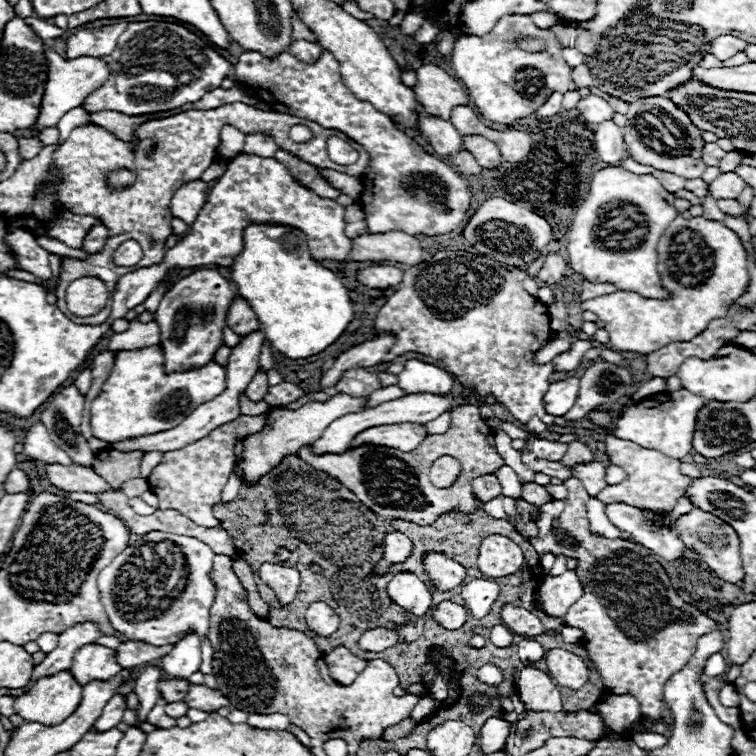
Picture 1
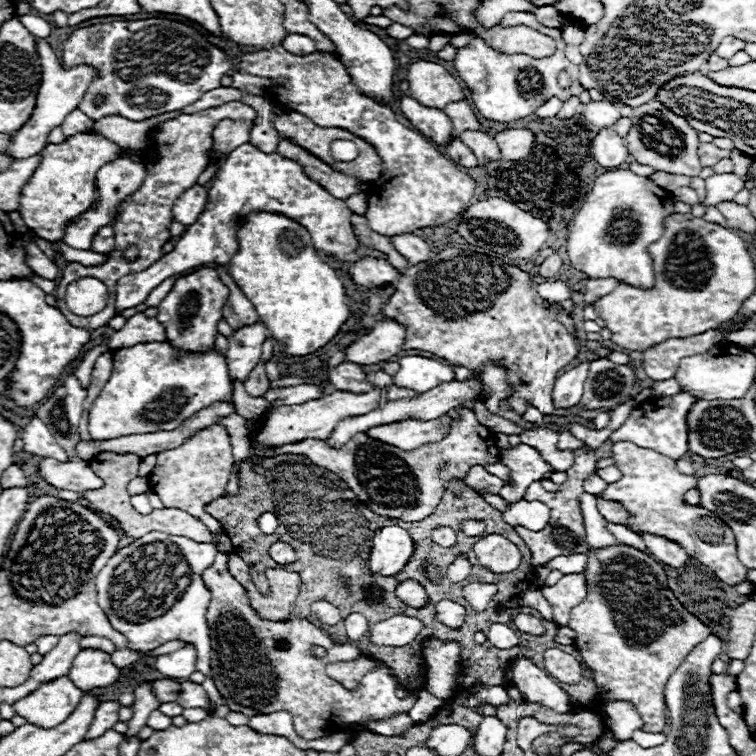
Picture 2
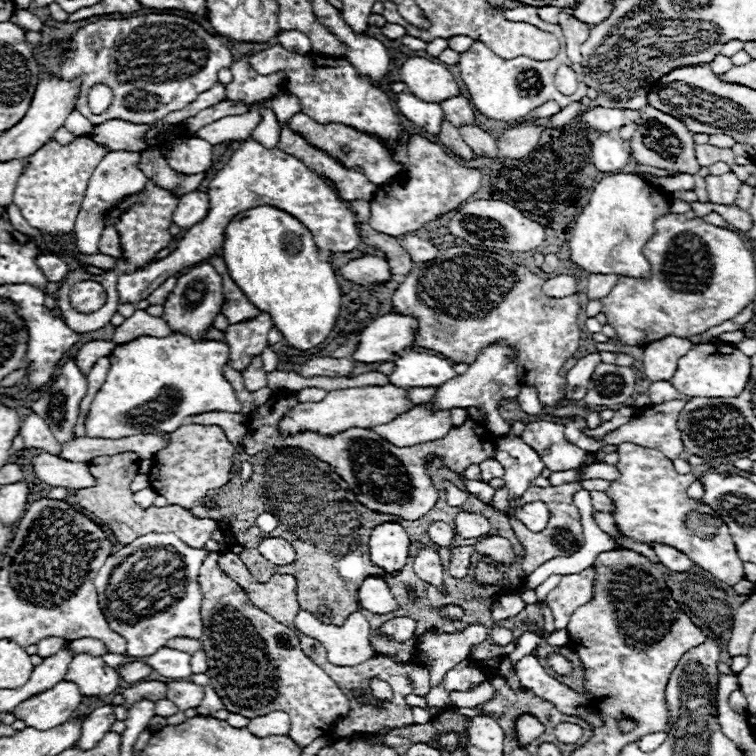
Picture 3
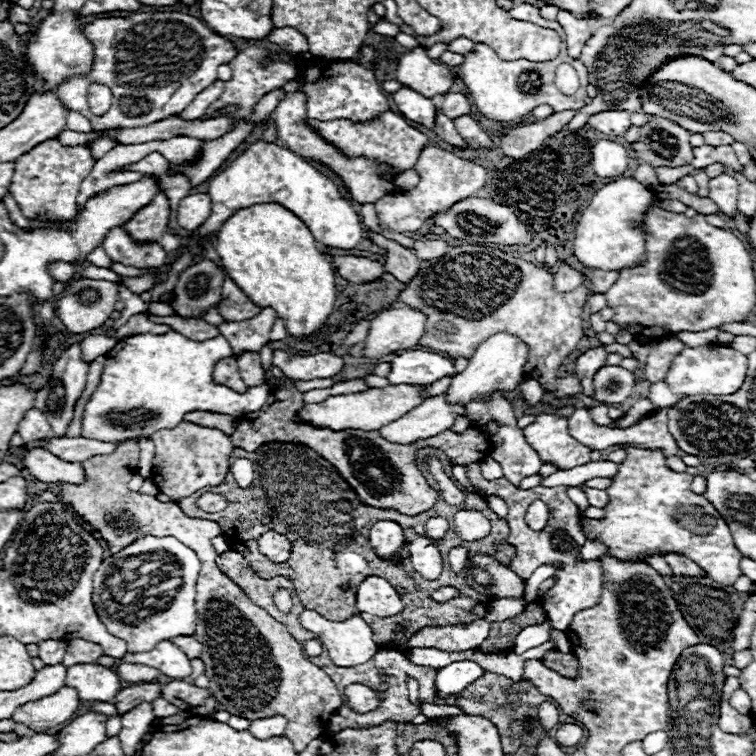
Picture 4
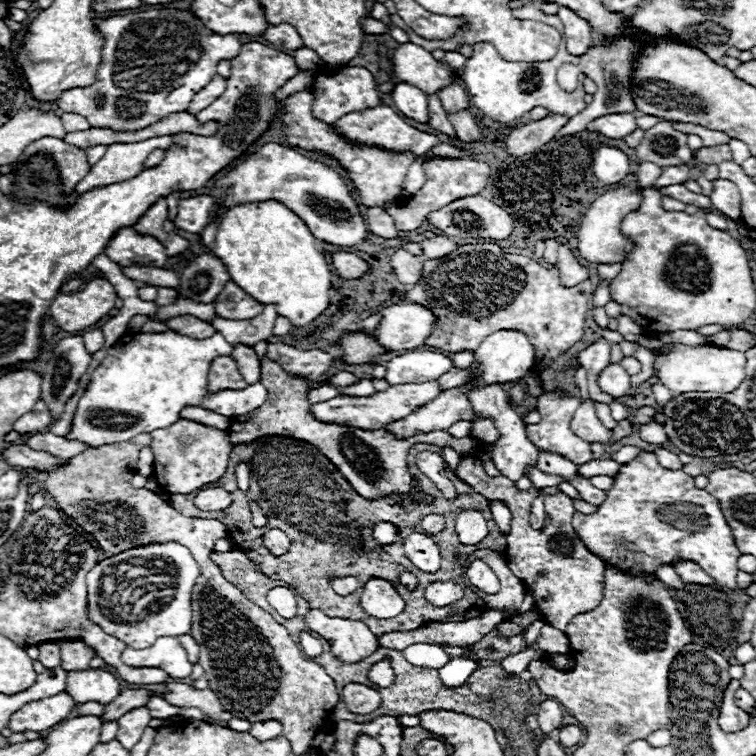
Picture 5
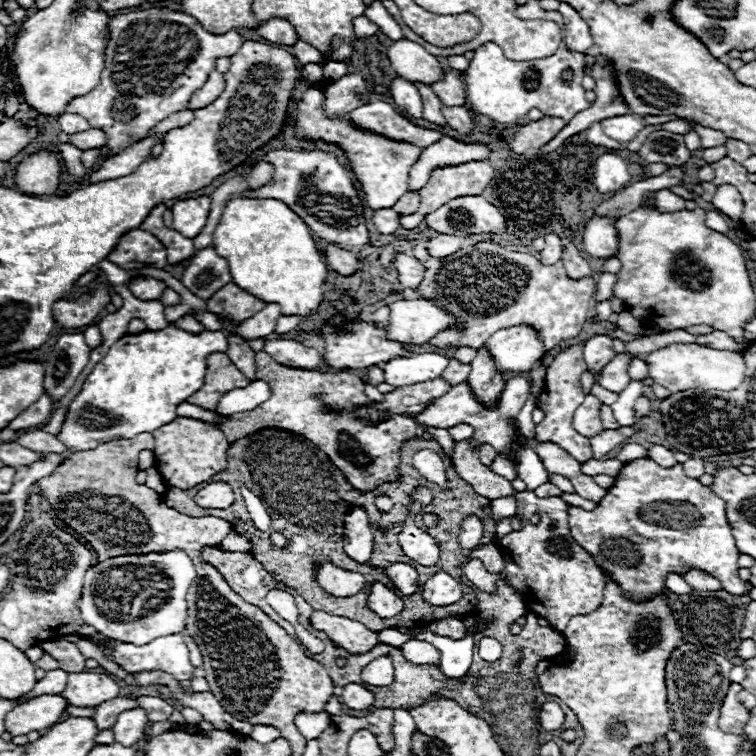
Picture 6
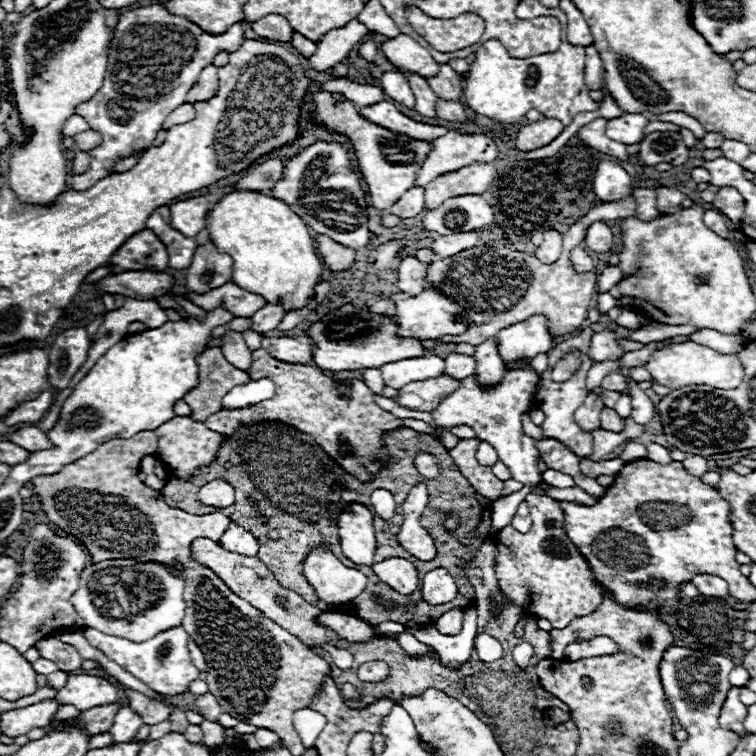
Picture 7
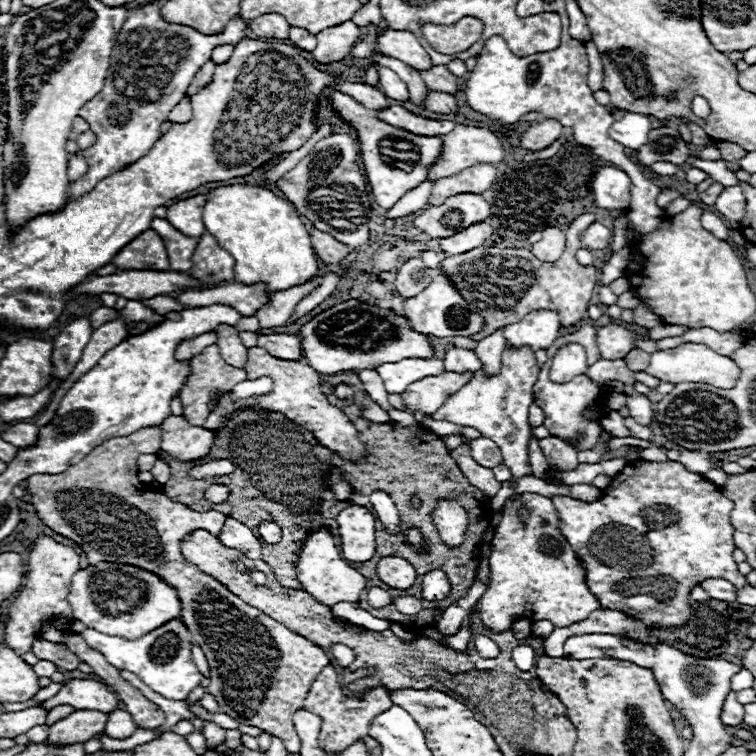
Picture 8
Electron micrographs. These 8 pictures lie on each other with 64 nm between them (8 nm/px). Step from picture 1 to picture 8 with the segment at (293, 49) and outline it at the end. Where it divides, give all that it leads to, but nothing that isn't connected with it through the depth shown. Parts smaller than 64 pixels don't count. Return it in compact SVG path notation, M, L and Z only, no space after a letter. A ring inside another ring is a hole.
M276 12L262 14L250 20L248 26L254 30L254 34L266 36L266 38L288 38L288 30L290 30L290 24L286 22L286 18Z

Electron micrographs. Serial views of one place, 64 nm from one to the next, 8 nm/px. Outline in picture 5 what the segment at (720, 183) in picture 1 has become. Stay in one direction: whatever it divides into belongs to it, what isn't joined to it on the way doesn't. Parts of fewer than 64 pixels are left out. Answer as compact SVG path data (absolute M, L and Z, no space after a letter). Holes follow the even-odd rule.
M714 180L714 192L710 196L712 206L730 216L732 220L740 220L742 210L740 210L740 192L734 182L730 180Z

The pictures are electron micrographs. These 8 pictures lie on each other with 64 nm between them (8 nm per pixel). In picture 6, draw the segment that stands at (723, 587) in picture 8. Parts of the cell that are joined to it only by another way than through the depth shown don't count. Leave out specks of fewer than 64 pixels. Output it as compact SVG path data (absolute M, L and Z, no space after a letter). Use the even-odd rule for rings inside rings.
M690 570L688 574L684 574L684 580L694 588L694 590L700 590L700 592L716 592L716 590L722 590L722 584L718 578L706 574L706 572L698 572L698 570Z

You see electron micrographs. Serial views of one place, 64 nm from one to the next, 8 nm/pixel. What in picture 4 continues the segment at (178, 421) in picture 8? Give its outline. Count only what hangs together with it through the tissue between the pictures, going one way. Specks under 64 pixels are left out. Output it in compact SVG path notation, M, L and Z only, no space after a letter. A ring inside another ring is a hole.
M180 422L172 430L154 432L150 438L156 446L152 480L162 494L170 496L170 500L192 496L204 486L216 486L228 474L230 468L228 460L234 450L234 444L230 444L230 438L216 428Z

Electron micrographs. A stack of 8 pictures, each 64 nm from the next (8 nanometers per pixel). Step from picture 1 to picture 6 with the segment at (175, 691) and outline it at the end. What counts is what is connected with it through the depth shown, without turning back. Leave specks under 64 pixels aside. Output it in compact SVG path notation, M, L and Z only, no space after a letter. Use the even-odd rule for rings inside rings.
M114 698L114 700L108 700L106 704L98 704L90 718L96 722L98 732L102 732L112 728L118 714L130 708L136 708L136 698Z

